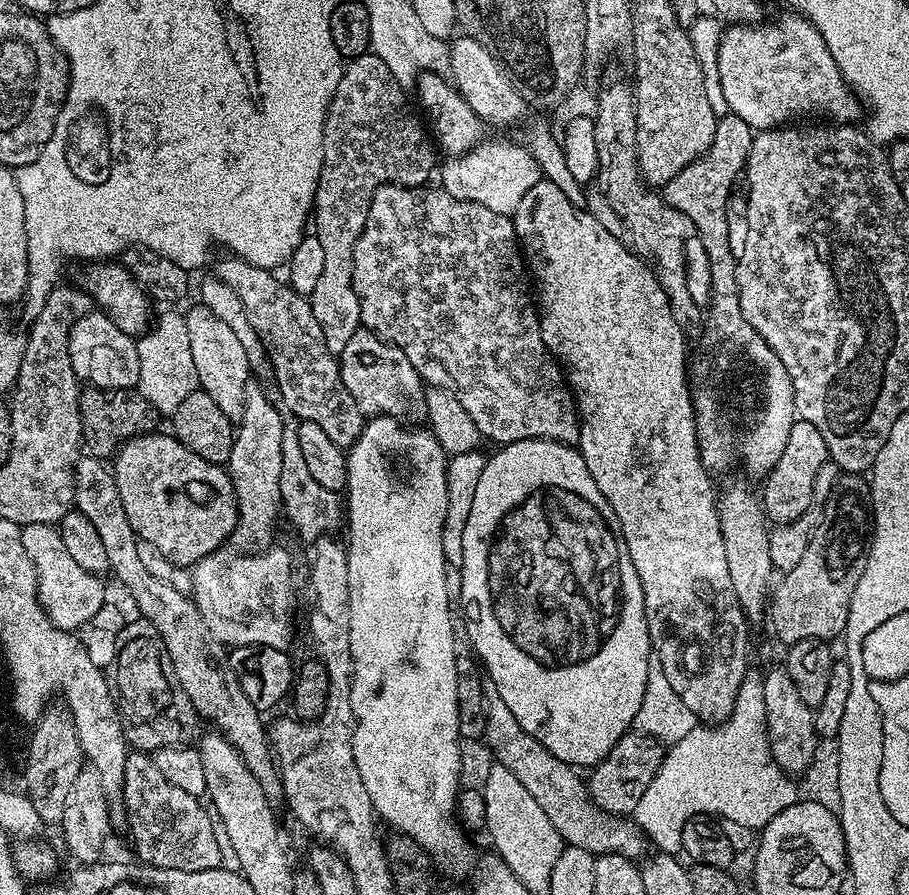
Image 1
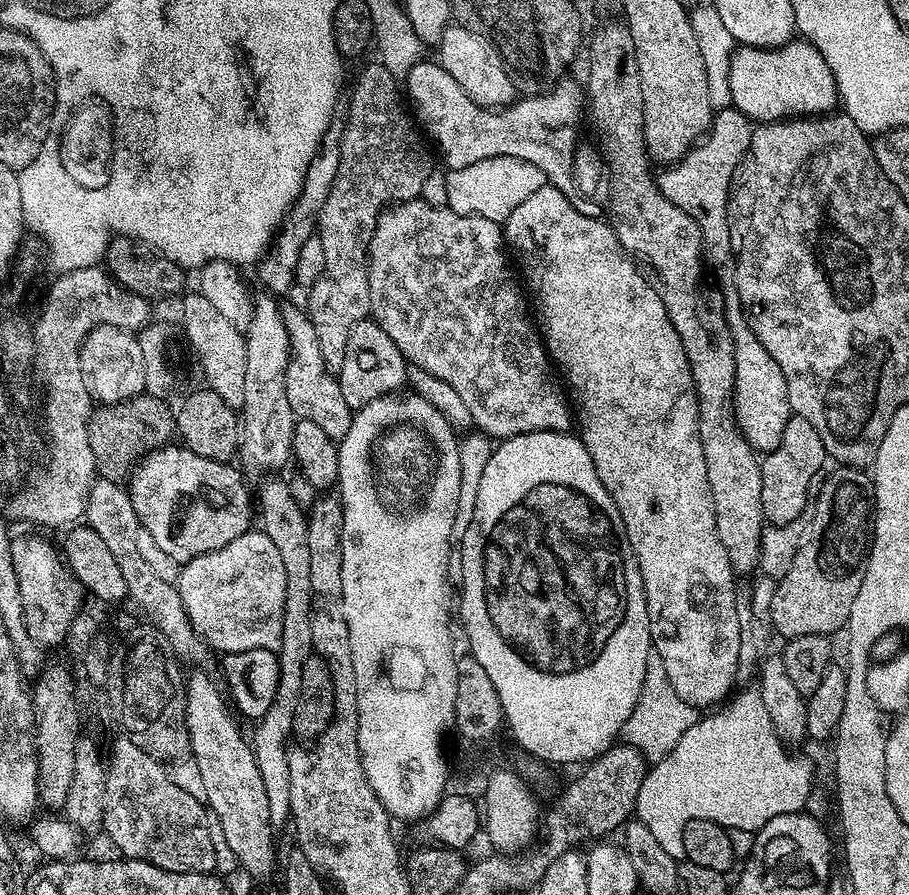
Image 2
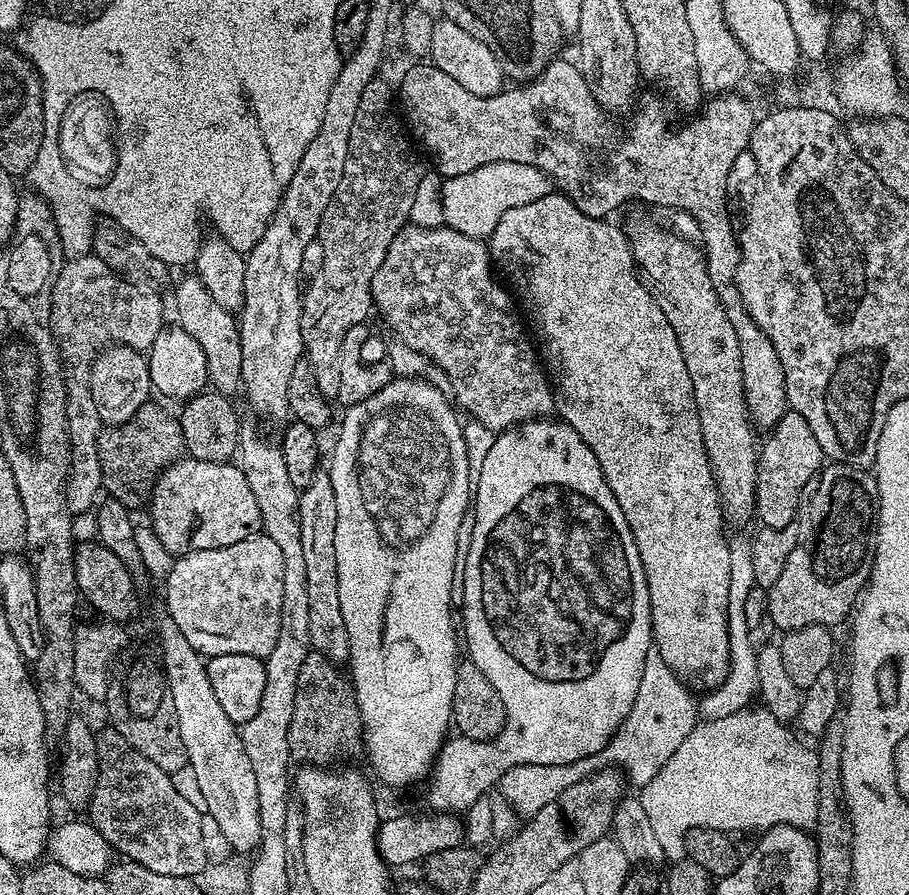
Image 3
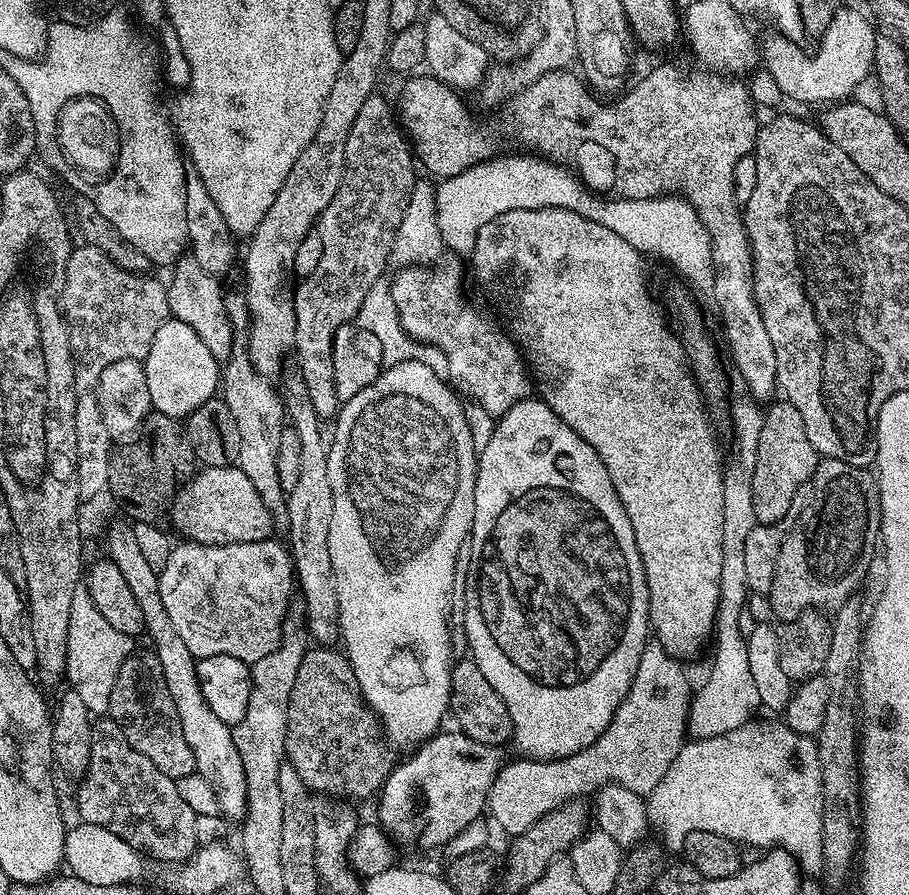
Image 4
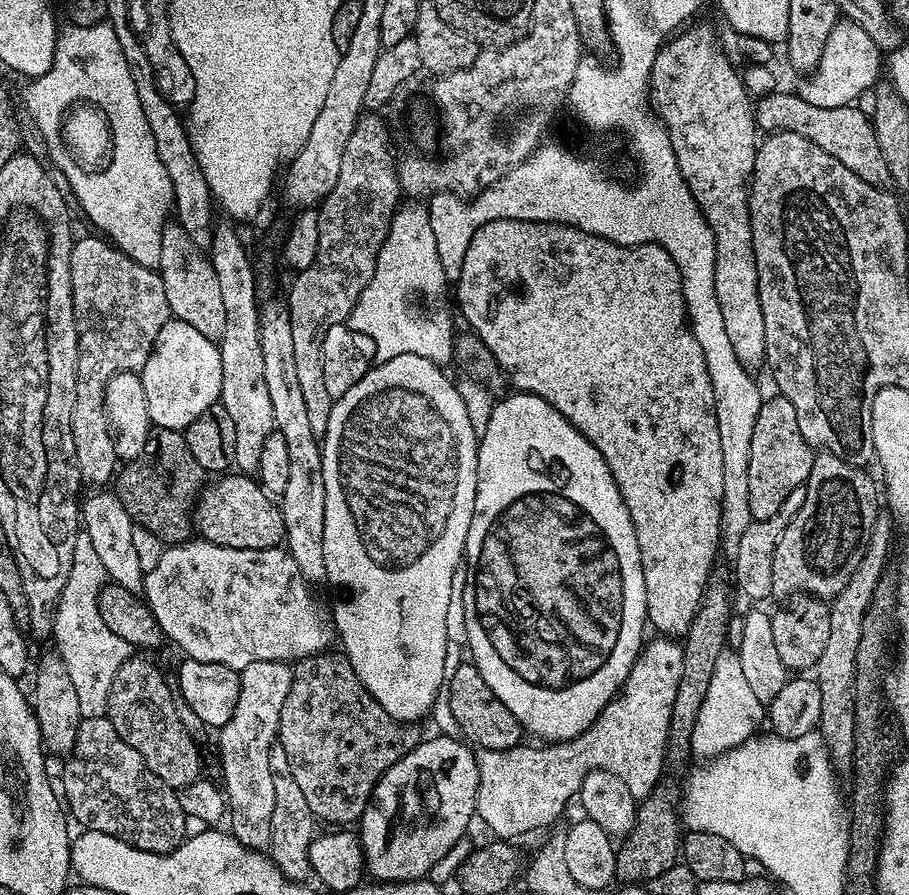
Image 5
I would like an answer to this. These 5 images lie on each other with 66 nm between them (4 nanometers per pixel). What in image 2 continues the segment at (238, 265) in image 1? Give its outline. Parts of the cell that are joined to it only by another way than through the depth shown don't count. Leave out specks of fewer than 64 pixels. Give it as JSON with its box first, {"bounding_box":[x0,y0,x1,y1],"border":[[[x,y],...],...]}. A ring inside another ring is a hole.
{"bounding_box":[283,307,354,442],"border":[[[285,307],[283,313],[288,335],[288,365],[284,381],[290,410],[299,419],[315,422],[321,430],[330,434],[332,440],[338,442],[344,437],[346,430],[350,430],[354,410],[346,402],[346,398],[342,398],[339,379],[333,373],[324,371],[322,352],[307,311],[303,307]]]}

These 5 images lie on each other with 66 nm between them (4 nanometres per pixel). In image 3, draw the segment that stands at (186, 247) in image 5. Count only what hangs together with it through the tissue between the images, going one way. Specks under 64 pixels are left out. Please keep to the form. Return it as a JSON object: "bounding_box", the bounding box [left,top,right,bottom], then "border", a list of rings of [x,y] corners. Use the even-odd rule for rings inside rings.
{"bounding_box":[175,274,242,394],"border":[[[189,274],[176,288],[176,320],[175,323],[198,346],[202,346],[202,354],[206,354],[206,370],[208,384],[217,392],[232,394],[241,387],[242,374],[242,342],[240,341],[240,325],[237,317],[231,312],[222,310],[214,298],[210,298],[210,290],[202,286],[199,276]]]}

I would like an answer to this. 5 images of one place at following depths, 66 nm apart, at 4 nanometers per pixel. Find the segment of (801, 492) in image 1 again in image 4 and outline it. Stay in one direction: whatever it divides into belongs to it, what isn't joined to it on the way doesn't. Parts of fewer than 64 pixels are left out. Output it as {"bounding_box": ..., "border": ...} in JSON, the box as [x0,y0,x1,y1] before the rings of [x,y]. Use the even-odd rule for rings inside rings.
{"bounding_box":[754,398,818,524],"border":[[[780,398],[767,405],[760,422],[758,454],[754,462],[754,514],[758,524],[778,524],[792,508],[800,487],[816,472],[818,454],[806,438],[802,414],[790,401]]]}

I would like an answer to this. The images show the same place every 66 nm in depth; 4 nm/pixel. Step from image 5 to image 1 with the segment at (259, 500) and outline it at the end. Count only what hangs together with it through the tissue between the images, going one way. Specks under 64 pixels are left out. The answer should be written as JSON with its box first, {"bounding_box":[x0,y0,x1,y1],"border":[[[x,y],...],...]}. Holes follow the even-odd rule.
{"bounding_box":[114,432,238,570],"border":[[[146,432],[124,441],[114,457],[114,475],[137,537],[150,542],[158,554],[166,554],[177,569],[188,570],[229,543],[238,522],[238,502],[232,479],[221,465],[198,458],[175,435],[165,432]]]}

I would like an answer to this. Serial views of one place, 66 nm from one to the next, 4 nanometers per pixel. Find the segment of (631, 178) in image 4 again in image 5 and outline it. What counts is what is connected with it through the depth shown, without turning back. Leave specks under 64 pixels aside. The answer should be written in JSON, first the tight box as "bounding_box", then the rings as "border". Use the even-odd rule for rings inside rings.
{"bounding_box":[650,24,766,369],"border":[[[708,24],[687,28],[677,31],[660,45],[650,70],[650,103],[668,129],[682,178],[714,234],[718,306],[722,306],[726,335],[734,345],[734,354],[738,354],[738,362],[742,362],[744,368],[763,369],[766,364],[766,322],[762,322],[762,306],[758,298],[758,266],[754,258],[754,238],[748,209],[750,177],[758,147],[754,100],[738,68],[736,72],[737,65],[718,43],[718,32],[716,36],[715,30]]]}

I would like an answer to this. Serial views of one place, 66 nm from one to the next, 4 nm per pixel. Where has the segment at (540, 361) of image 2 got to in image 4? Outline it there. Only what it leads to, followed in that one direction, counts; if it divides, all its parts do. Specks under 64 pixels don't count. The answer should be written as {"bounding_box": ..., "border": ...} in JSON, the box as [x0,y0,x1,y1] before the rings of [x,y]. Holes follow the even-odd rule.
{"bounding_box":[390,260,534,418],"border":[[[448,260],[441,266],[440,272],[435,272],[434,269],[436,268],[432,266],[401,267],[399,271],[396,272],[398,273],[397,276],[393,278],[392,282],[390,281],[391,294],[394,300],[394,306],[397,307],[397,312],[400,315],[401,325],[408,336],[422,343],[432,344],[434,347],[437,347],[438,350],[442,350],[442,353],[446,354],[446,357],[449,359],[449,374],[447,379],[454,385],[457,393],[463,394],[465,397],[468,395],[467,399],[469,401],[475,402],[478,406],[482,406],[482,410],[486,410],[492,416],[499,418],[504,415],[506,410],[510,410],[510,406],[514,406],[518,402],[529,399],[530,393],[534,388],[534,381],[528,371],[528,365],[520,349],[512,343],[511,339],[509,339],[501,329],[500,333],[478,309],[471,308],[471,306],[468,305],[468,300],[464,297],[464,276],[466,280],[466,272],[465,269],[464,272],[460,269],[459,262],[456,260]]]}

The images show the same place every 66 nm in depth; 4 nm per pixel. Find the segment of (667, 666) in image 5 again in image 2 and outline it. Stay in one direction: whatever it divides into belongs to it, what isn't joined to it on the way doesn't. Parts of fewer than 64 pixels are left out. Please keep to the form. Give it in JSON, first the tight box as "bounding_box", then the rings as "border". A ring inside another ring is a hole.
{"bounding_box":[623,650,698,762],"border":[[[655,650],[649,652],[640,700],[624,723],[623,739],[631,748],[638,749],[645,760],[655,762],[666,758],[666,754],[670,754],[670,750],[678,746],[682,734],[686,734],[686,730],[694,726],[697,718],[698,709],[678,698],[678,694],[674,694],[674,686],[670,686],[670,678],[666,678],[666,666],[662,666],[662,658]]]}

